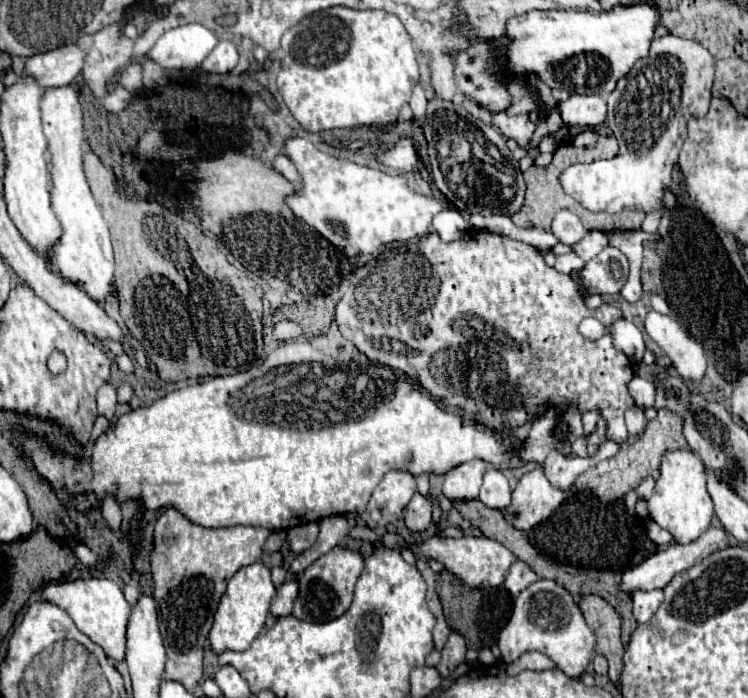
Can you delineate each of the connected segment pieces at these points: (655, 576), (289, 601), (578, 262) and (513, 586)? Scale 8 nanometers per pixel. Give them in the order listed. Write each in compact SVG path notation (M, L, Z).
M709 528L699 540L695 540L695 542L691 542L691 544L685 544L685 546L673 542L673 544L669 544L667 550L657 552L657 554L649 556L643 564L635 566L633 570L627 570L627 572L623 574L623 590L625 590L625 592L633 592L633 590L655 590L655 588L665 588L665 586L671 582L671 578L673 578L675 574L685 572L687 568L699 564L699 562L701 562L703 558L707 558L709 554L719 552L719 550L723 550L723 548L727 548L727 546L729 546L727 536L725 536L725 532L719 530L719 528Z
M289 578L279 590L277 596L271 604L271 614L273 616L287 616L293 610L293 602L297 598L297 578Z
M567 253L556 257L554 268L561 273L570 274L570 272L574 270L580 271L584 265L585 264L582 263L582 259L576 254Z
M515 560L513 566L509 568L507 576L505 576L503 586L505 586L505 588L511 592L511 596L515 598L515 596L519 596L519 592L521 592L523 588L527 588L527 584L533 584L537 578L539 578L539 576L531 570L529 564L525 564L525 562L521 562L521 560Z

